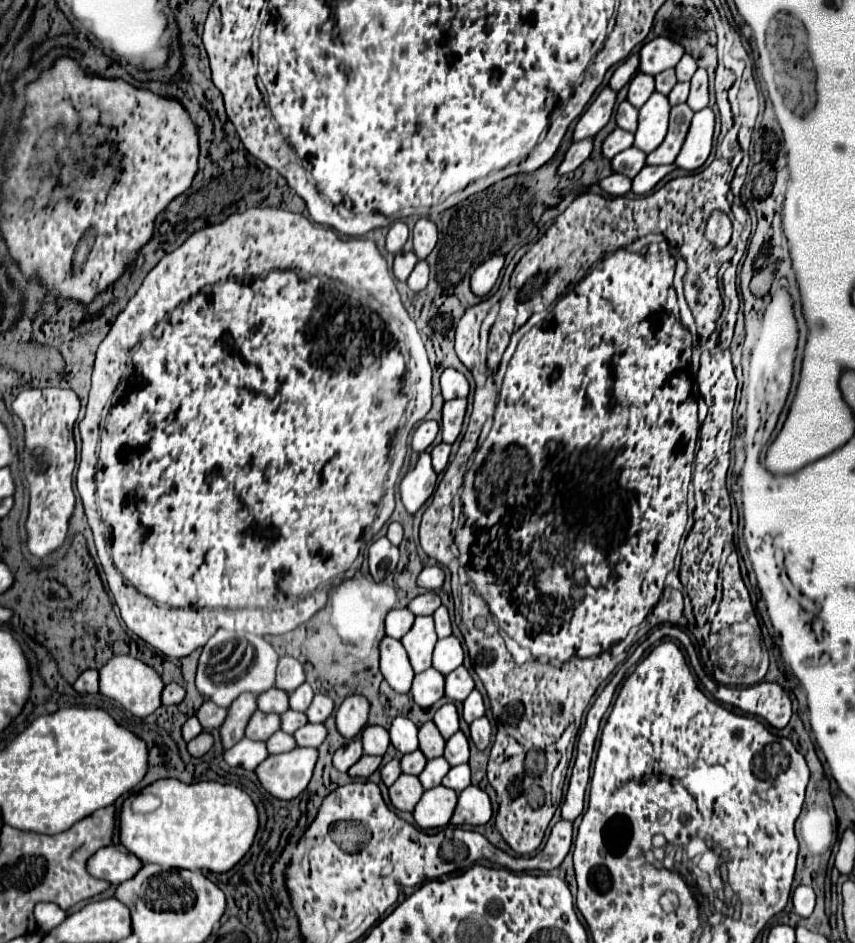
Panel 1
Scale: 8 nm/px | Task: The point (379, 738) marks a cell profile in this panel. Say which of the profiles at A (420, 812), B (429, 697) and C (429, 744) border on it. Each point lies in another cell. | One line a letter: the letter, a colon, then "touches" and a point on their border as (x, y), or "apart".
A: apart
B: apart
C: apart

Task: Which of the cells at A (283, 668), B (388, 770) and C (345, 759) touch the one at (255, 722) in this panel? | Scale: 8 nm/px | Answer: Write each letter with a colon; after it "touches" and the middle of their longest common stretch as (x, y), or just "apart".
A: apart
B: apart
C: apart

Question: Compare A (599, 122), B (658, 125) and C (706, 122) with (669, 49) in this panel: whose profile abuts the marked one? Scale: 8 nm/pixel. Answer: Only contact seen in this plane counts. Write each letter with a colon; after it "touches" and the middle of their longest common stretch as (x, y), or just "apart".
A: apart
B: apart
C: apart

